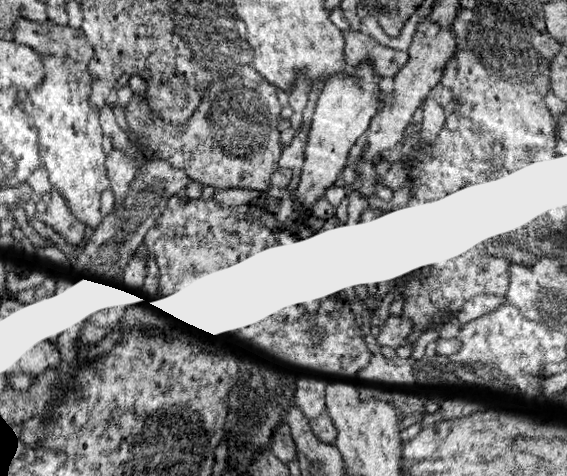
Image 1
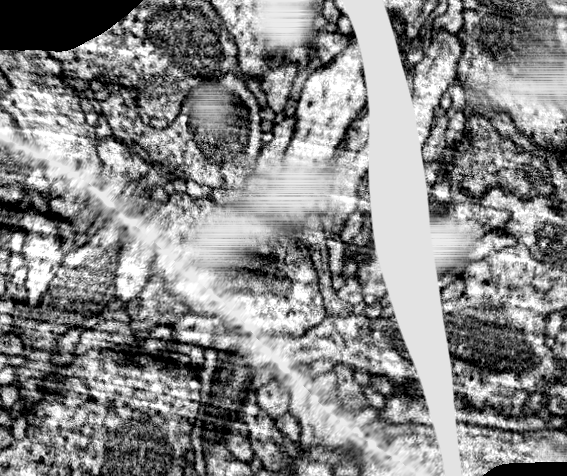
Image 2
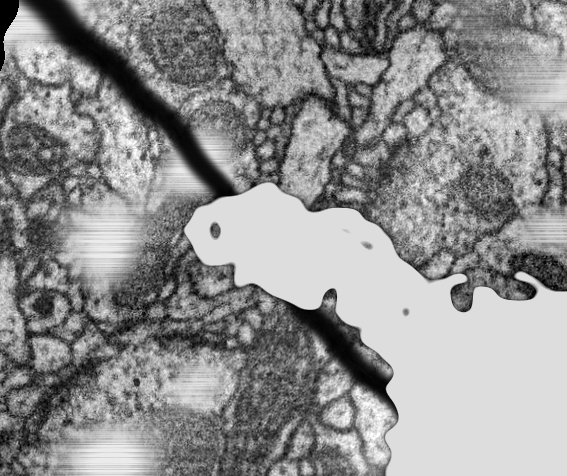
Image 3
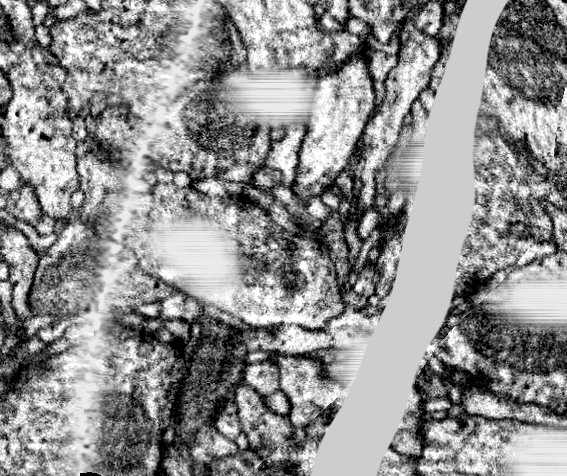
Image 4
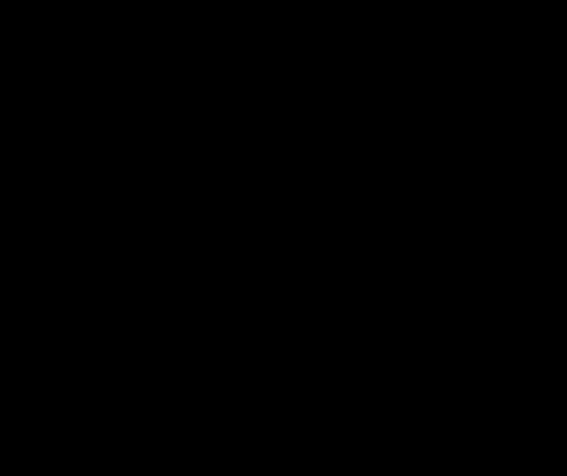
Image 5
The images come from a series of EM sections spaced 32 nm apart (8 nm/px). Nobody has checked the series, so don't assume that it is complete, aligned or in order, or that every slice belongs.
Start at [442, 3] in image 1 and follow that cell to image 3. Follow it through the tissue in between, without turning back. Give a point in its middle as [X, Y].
[442, 18]

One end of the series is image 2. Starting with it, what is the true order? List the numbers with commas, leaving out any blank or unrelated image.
2, 4, 1, 3

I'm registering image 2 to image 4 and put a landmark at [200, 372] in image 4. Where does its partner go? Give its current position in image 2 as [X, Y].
[216, 396]

